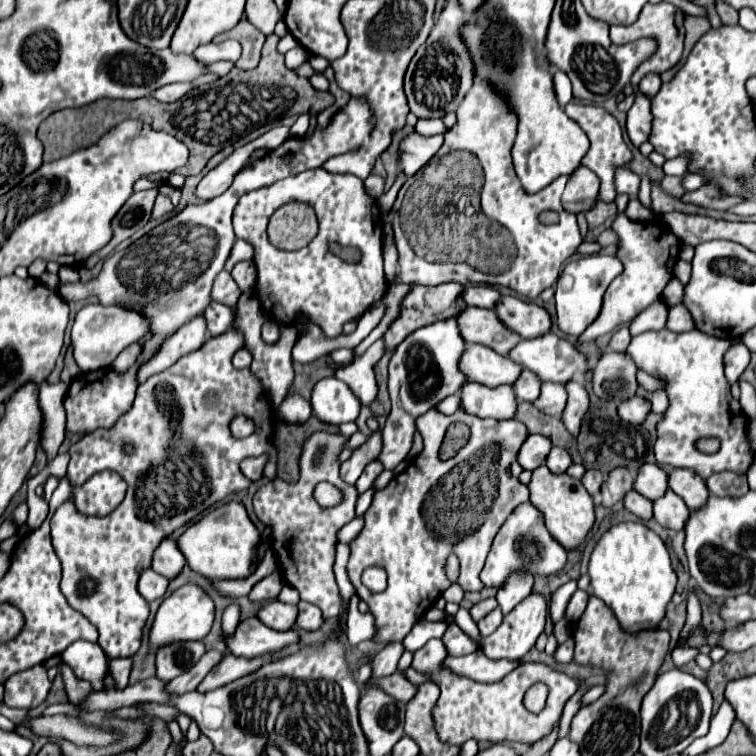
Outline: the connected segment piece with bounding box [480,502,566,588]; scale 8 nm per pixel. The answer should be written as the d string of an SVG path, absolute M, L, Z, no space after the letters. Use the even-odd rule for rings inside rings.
M526 502L512 512L512 516L506 520L506 524L496 534L492 548L488 552L484 570L480 572L480 580L488 588L500 588L506 582L508 574L518 568L530 570L532 574L552 576L558 570L562 570L564 564L566 564L566 550L550 536L550 532L546 530L542 522L542 514L530 502Z

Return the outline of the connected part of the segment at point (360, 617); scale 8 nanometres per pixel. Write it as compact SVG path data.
M354 596L350 602L350 614L348 614L348 640L350 646L356 646L362 640L370 640L376 634L376 622L372 614L360 614L358 612L358 598Z

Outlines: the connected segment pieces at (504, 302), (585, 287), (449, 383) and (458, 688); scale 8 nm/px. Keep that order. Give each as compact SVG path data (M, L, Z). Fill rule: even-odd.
M502 296L496 304L496 314L508 330L516 332L522 338L542 336L552 326L550 316L542 306L522 302L514 296Z
M582 256L578 260L572 260L564 266L558 284L556 284L556 324L564 334L580 336L600 314L602 308L602 296L610 282L622 272L622 262L616 256Z
M440 320L428 326L418 328L402 344L396 346L390 364L388 364L388 386L390 386L390 400L392 412L382 428L384 448L378 460L384 464L386 470L394 470L410 452L412 438L416 432L416 418L434 408L450 394L458 394L466 376L458 370L458 360L464 352L466 344L462 336L458 336L456 320ZM436 356L436 360L434 360Z
M430 640L426 646L422 646L414 654L412 668L416 672L422 672L430 678L430 682L438 684L440 696L434 710L432 720L434 728L444 744L460 746L466 740L476 742L522 742L522 744L534 744L542 740L542 736L550 734L550 728L558 724L566 700L576 692L576 680L570 678L564 672L558 672L546 664L522 664L516 670L512 670L508 676L504 676L500 682L494 684L480 684L466 676L454 674L450 668L444 666L448 652L442 644L442 640ZM534 682L544 682L550 688L546 706L540 714L532 714L524 708L522 698L526 690Z

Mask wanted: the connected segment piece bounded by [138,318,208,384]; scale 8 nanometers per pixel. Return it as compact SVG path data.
M198 318L188 322L186 326L182 326L164 346L162 350L148 362L142 366L142 370L138 372L138 382L142 384L148 376L166 370L172 362L176 362L180 356L200 348L206 342L206 320Z

